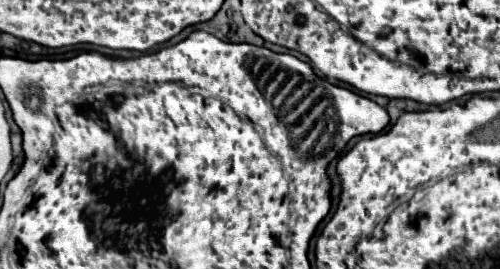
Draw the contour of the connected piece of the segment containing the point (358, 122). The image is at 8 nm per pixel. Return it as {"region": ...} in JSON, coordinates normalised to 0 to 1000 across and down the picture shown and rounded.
{"region":[[[652,301],[652,353],[668,383],[668,420],[676,428],[676,532],[696,532],[712,502],[760,494],[768,465],[780,457],[780,428],[756,383]]]}

